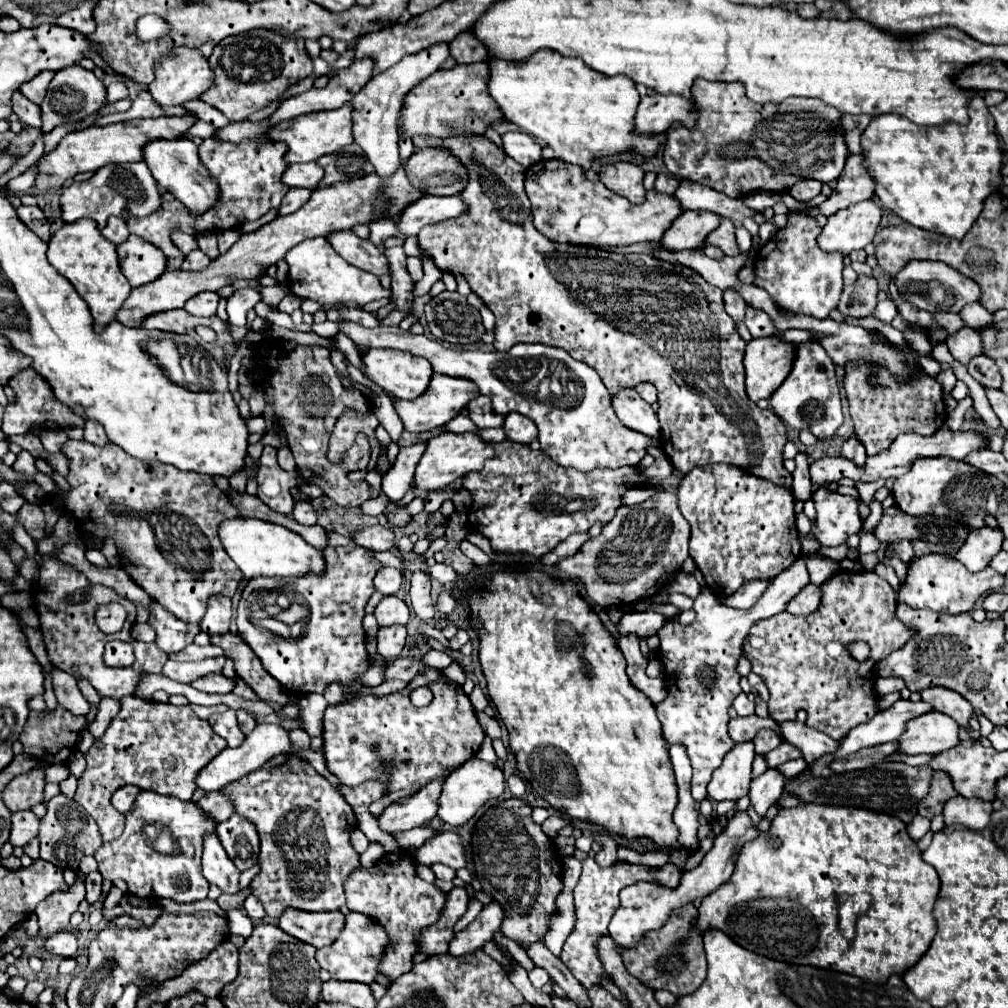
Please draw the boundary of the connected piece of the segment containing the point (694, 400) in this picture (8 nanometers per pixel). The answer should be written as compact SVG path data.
M413 137L413 143L417 149L445 147L453 151L469 171L469 183L461 193L469 203L469 215L427 225L417 237L421 249L435 259L441 271L461 273L471 291L491 309L495 315L493 347L497 351L509 351L517 343L561 347L573 359L593 367L611 395L649 381L659 393L657 417L661 423L661 449L677 471L689 473L693 467L727 463L791 489L791 473L783 467L783 447L787 443L785 423L781 423L771 409L761 411L745 393L743 353L747 343L739 337L735 321L725 313L721 289L705 283L701 275L687 267L669 265L653 257L617 263L605 251L547 239L531 223L531 203L523 189L525 169L517 161L507 159L487 137Z

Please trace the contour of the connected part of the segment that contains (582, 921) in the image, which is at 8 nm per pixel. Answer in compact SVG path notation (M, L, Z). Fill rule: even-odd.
M587 857L583 861L583 873L581 873L581 879L579 879L575 891L573 891L577 921L575 921L571 935L567 937L567 941L563 945L561 961L567 965L567 969L573 973L573 977L585 989L589 989L591 985L601 985L601 979L607 977L601 957L599 957L599 951L597 951L597 941L601 937L609 935L607 925L609 925L615 909L619 907L619 891L627 885L637 883L637 881L659 883L663 887L677 887L681 881L681 875L683 875L683 871L673 863L667 863L659 869L651 869L645 865L631 865L631 863L623 863L623 861L617 861L611 867L599 867L595 863L595 859L591 859L591 857Z

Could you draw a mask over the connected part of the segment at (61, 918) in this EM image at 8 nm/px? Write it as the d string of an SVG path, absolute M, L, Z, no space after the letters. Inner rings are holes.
M75 881L73 887L67 891L57 891L57 895L49 895L49 899L41 901L35 909L39 917L39 935L47 937L59 931L69 929L69 917L77 911L79 901L85 897L85 885Z

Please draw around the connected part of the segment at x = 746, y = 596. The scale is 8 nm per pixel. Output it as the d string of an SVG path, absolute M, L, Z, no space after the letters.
M749 581L735 595L725 597L723 605L735 607L735 609L749 609L761 597L761 593L765 591L767 585L769 585L769 581Z

